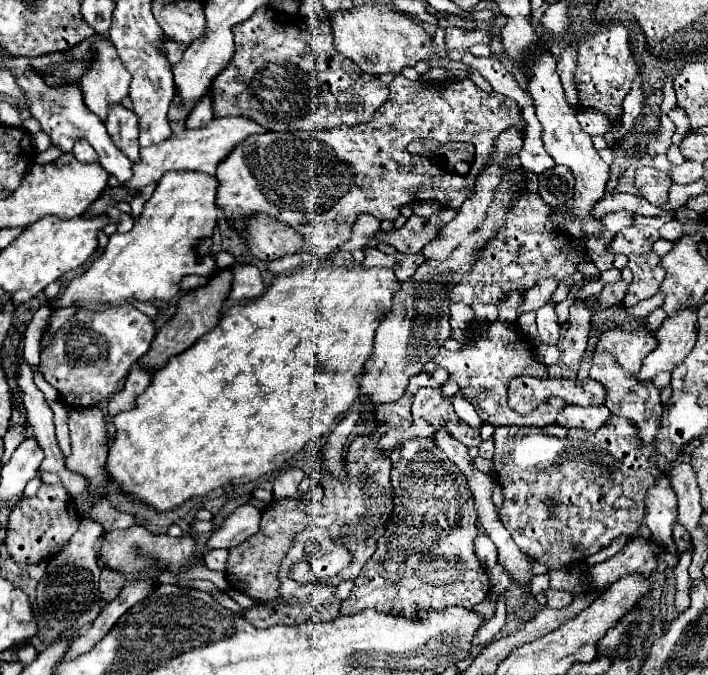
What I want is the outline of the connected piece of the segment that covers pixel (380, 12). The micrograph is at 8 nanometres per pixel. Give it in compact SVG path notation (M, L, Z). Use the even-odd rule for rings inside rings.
M363 4L345 12L333 12L331 26L335 48L353 60L363 72L373 76L399 74L405 66L415 68L417 62L427 62L433 54L433 40L423 26L385 4Z

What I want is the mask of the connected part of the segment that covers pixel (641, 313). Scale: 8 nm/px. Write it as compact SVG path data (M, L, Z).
M659 291L653 297L642 300L636 306L628 308L628 314L635 318L646 318L652 311L664 303L664 294Z

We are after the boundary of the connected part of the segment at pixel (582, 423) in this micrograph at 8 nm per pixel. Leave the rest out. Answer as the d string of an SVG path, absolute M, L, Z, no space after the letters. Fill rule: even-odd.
M567 404L563 408L563 412L559 412L557 424L565 426L565 428L583 428L583 430L595 432L601 426L605 426L609 418L611 418L611 412L603 404L601 406L571 406L571 404Z

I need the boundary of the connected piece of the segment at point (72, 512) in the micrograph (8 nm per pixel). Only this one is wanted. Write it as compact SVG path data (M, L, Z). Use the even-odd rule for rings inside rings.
M41 484L41 488L37 490L35 496L21 498L15 502L15 506L9 514L9 522L7 522L5 548L15 562L19 562L23 566L37 564L37 562L45 560L49 554L59 552L69 542L69 538L75 534L77 524L79 524L77 506L71 500L71 496L67 494L67 490L63 492L61 484L55 484L55 486Z

